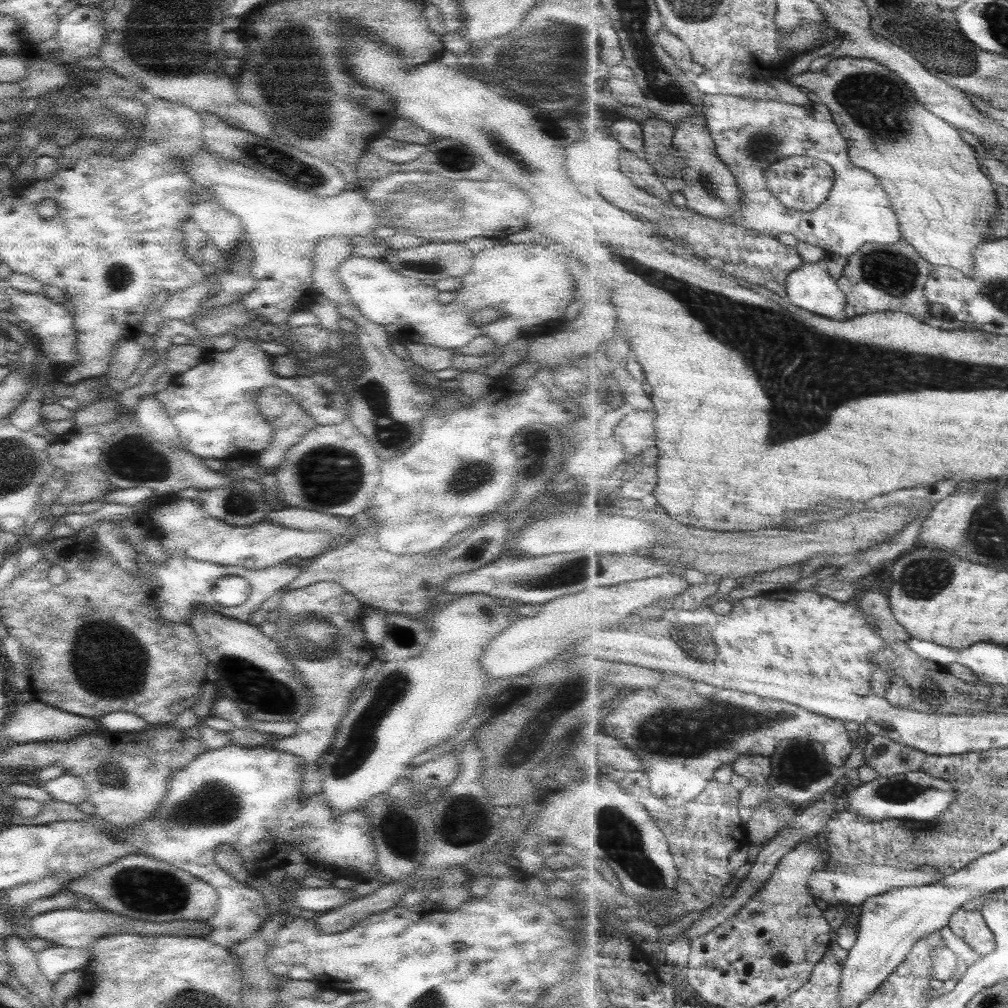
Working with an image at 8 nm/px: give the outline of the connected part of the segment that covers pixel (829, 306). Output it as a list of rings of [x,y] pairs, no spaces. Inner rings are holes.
[[[826,260],[804,263],[787,282],[787,296],[792,304],[806,308],[820,316],[846,320],[849,299],[841,289],[840,281],[828,272]]]

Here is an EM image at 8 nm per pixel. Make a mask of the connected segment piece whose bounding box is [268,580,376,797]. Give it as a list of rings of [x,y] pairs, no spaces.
[[[325,580],[298,590],[285,591],[276,609],[280,612],[278,617],[277,632],[273,636],[280,648],[290,657],[298,674],[302,676],[309,693],[313,696],[313,706],[298,721],[298,730],[294,736],[282,737],[276,741],[269,741],[271,746],[284,752],[291,752],[303,758],[305,771],[301,786],[303,795],[314,796],[322,790],[323,780],[320,761],[329,750],[340,721],[346,716],[350,708],[351,694],[357,689],[362,689],[362,679],[366,666],[375,659],[376,649],[366,638],[362,619],[363,604],[355,594],[348,592],[340,583]]]

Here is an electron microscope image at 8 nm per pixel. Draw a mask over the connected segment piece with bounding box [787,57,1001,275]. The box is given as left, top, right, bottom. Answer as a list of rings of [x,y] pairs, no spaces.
[[[843,57],[833,60],[824,71],[787,76],[790,83],[808,88],[833,109],[834,118],[849,140],[853,163],[882,176],[901,221],[903,238],[910,240],[933,265],[957,268],[971,275],[976,267],[976,250],[991,241],[989,236],[1001,207],[996,185],[985,171],[982,158],[962,138],[960,129],[928,110],[897,72],[876,60]]]

